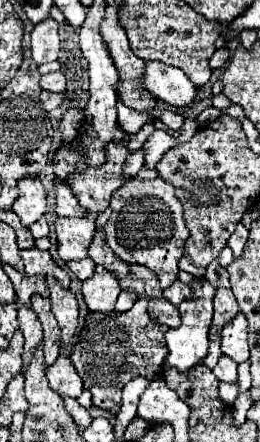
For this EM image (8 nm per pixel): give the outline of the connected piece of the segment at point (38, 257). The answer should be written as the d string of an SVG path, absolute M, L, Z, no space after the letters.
M30 248L30 250L20 250L20 256L24 260L24 268L26 268L28 276L53 274L64 288L68 288L70 276L65 270L56 266L56 262L52 260L52 256L48 252L40 252L38 248Z

